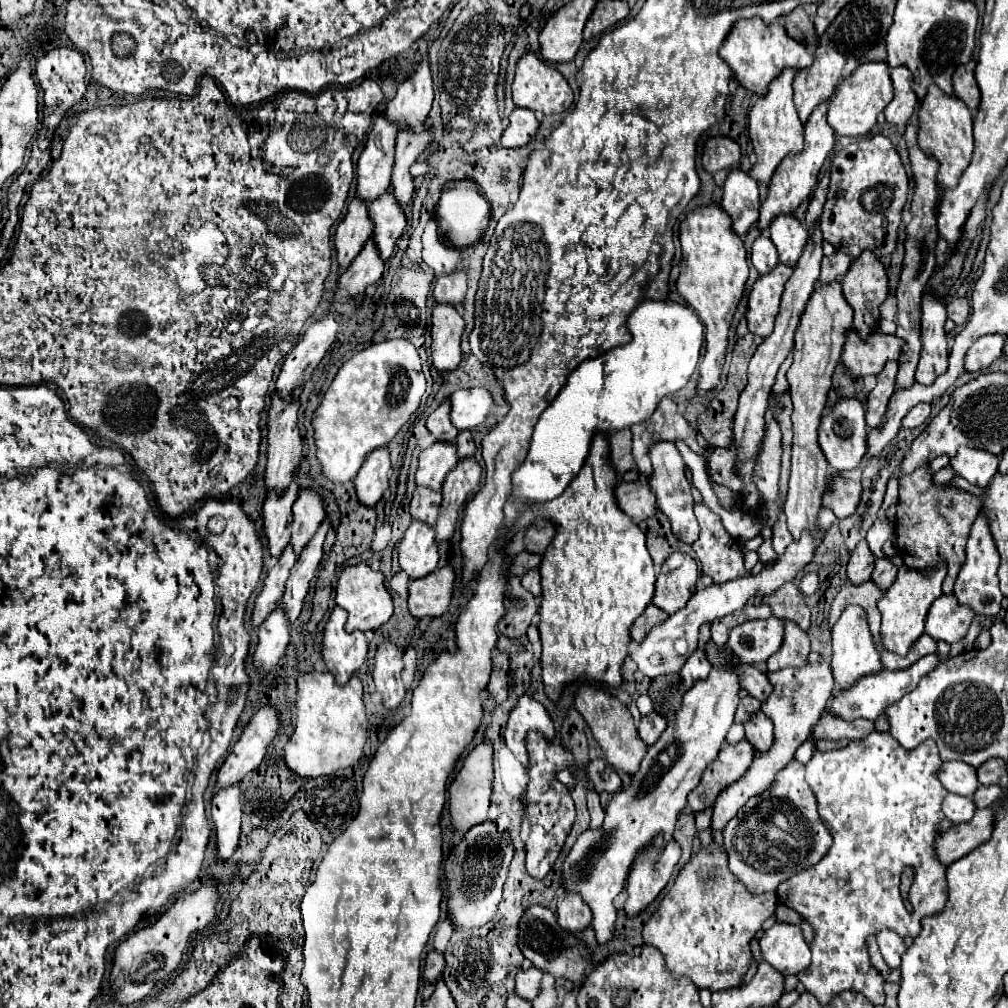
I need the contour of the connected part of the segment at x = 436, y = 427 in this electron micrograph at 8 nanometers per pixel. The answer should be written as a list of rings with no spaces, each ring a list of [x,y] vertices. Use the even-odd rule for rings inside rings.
[[[445,399],[427,419],[427,429],[441,441],[453,441],[459,435],[459,429],[451,423],[451,401]]]

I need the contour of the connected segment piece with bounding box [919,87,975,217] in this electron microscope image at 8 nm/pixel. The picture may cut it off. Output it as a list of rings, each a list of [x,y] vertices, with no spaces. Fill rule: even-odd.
[[[929,89],[923,107],[921,107],[921,139],[919,145],[923,151],[931,153],[939,161],[937,173],[937,203],[935,217],[939,215],[939,203],[947,189],[955,189],[959,175],[965,171],[965,155],[973,153],[973,119],[969,109],[953,95],[945,95],[941,89]]]

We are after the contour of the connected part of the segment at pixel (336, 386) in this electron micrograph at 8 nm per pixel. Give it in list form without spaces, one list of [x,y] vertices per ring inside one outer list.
[[[407,339],[375,343],[343,363],[315,411],[317,459],[331,481],[349,481],[373,449],[385,447],[417,411],[425,393],[425,375],[415,345]]]

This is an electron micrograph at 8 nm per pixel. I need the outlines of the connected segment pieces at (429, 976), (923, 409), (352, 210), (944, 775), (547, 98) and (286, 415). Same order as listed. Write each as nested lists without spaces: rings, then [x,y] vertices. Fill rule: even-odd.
[[[431,951],[425,959],[425,971],[423,971],[423,999],[429,999],[433,989],[435,989],[435,983],[441,979],[443,975],[443,969],[445,969],[445,959],[443,955],[439,955],[437,951]]]
[[[919,403],[919,405],[915,405],[915,407],[907,413],[907,417],[903,419],[903,427],[913,429],[913,427],[925,423],[927,417],[929,417],[929,413],[931,413],[931,405],[929,405],[929,403]]]
[[[355,197],[347,207],[345,219],[335,231],[335,249],[341,273],[351,265],[355,255],[361,251],[361,245],[371,237],[371,233],[373,223],[369,217],[367,201],[359,201],[359,197]]]
[[[963,761],[943,763],[939,771],[939,779],[949,789],[949,793],[965,795],[965,797],[971,797],[979,787],[977,769],[973,765],[965,765]]]
[[[527,53],[519,59],[517,63],[517,73],[515,73],[515,81],[513,81],[513,101],[517,107],[541,113],[541,115],[555,115],[555,113],[565,113],[571,103],[573,103],[573,91],[567,85],[565,77],[549,67],[547,63],[543,63],[541,59],[535,57],[535,53]]]
[[[303,385],[293,389],[291,401],[285,401],[279,393],[273,395],[271,399],[271,409],[269,409],[269,435],[267,435],[267,469],[265,469],[265,483],[269,489],[285,489],[287,483],[293,477],[295,467],[301,461],[301,435],[297,427],[297,413],[299,413],[299,395],[303,391]]]

